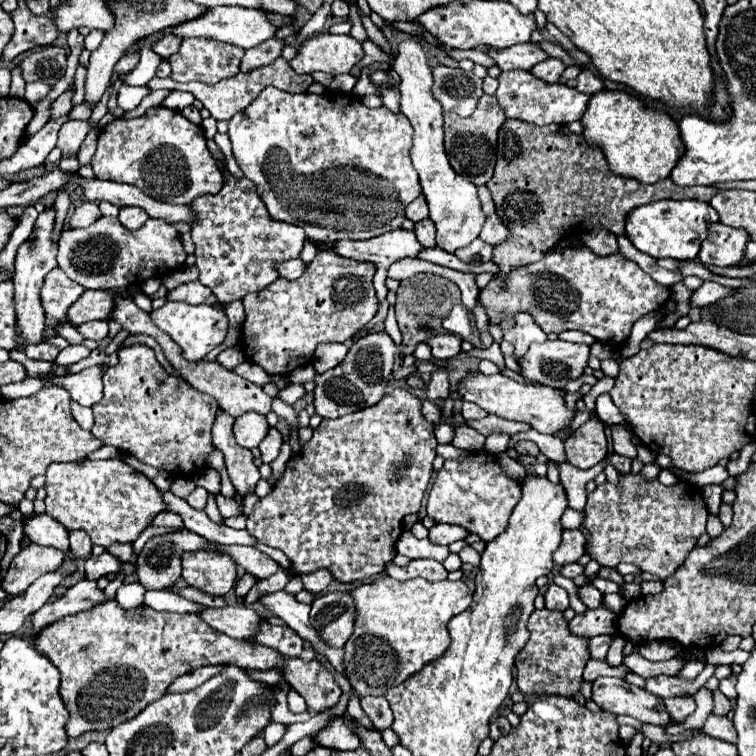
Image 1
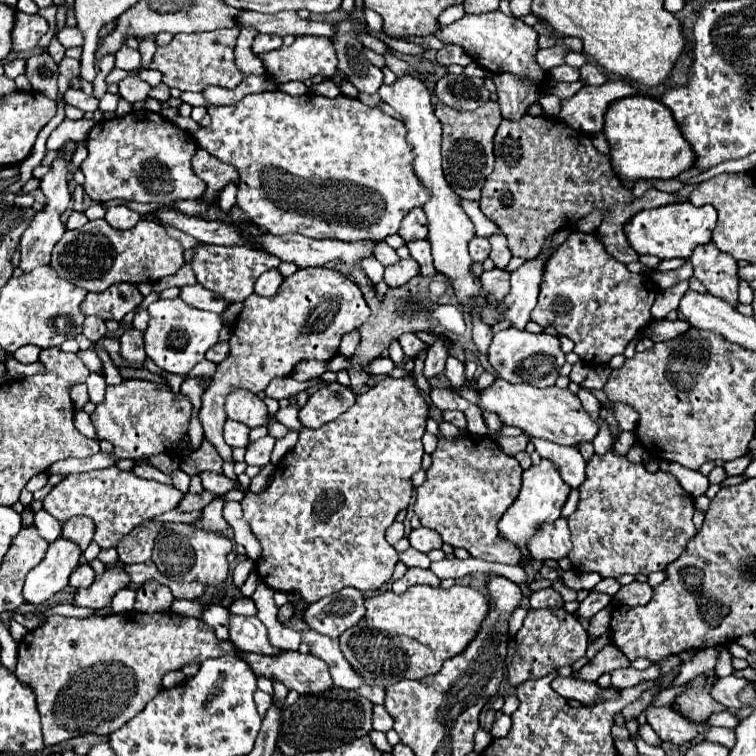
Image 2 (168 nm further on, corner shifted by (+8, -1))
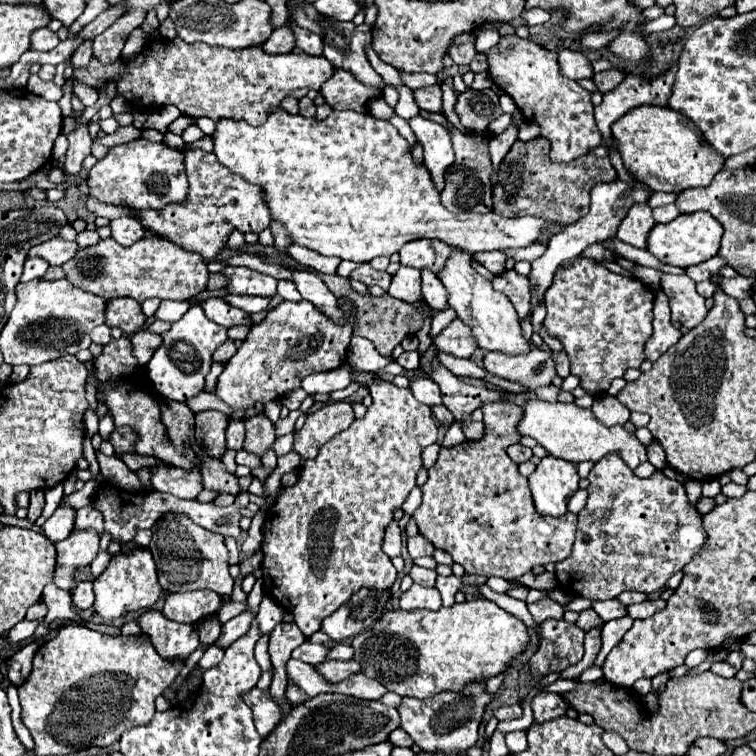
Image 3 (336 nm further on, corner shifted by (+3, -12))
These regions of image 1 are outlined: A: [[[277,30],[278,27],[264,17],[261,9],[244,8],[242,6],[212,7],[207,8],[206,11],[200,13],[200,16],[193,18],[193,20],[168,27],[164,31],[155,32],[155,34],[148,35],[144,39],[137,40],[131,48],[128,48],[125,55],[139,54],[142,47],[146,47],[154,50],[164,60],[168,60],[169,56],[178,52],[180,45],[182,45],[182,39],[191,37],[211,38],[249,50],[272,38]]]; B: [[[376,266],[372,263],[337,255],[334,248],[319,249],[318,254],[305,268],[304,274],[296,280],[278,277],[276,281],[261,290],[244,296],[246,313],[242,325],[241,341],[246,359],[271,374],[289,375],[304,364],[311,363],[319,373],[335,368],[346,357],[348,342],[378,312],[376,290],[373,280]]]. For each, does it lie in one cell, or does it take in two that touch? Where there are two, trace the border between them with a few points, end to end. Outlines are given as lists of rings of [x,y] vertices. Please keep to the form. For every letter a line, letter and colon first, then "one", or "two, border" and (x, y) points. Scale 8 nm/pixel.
A: two, border (181, 39), (177, 35), (167, 33), (152, 48)
B: two, border (345, 341), (320, 343), (313, 351), (311, 362)

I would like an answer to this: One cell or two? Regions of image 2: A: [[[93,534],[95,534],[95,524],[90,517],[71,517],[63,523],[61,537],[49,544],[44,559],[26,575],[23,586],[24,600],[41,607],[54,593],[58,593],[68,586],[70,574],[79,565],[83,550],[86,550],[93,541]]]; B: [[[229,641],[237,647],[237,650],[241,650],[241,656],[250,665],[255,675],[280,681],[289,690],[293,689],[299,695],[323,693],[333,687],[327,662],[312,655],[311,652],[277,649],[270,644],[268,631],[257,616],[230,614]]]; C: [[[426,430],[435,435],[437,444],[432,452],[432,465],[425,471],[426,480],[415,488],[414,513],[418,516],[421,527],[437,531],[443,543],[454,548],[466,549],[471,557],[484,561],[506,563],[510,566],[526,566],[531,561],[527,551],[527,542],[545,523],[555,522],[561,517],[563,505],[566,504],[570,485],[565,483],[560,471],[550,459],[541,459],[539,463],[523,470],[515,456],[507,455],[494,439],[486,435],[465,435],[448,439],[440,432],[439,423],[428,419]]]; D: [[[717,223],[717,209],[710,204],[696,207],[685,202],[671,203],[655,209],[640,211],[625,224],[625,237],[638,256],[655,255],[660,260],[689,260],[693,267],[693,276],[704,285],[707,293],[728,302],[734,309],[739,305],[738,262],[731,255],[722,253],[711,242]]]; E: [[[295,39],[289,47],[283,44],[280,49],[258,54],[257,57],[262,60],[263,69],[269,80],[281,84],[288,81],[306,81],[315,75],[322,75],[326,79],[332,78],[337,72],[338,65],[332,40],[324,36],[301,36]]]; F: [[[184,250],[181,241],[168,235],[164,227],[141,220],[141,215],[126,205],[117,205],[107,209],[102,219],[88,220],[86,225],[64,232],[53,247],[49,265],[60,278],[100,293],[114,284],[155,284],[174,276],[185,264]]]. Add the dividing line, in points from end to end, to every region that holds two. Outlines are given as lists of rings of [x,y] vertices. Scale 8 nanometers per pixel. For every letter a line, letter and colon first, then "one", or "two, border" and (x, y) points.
A: two, border (61, 536), (63, 535), (73, 540), (83, 549)
B: two, border (241, 652), (258, 652), (270, 656), (283, 652)
C: two, border (523, 470), (517, 497), (497, 523), (499, 532), (520, 550), (523, 555), (521, 563)
D: two, border (710, 242), (700, 244), (691, 253), (689, 259)
E: one
F: two, border (102, 218), (118, 229), (129, 228), (140, 220)

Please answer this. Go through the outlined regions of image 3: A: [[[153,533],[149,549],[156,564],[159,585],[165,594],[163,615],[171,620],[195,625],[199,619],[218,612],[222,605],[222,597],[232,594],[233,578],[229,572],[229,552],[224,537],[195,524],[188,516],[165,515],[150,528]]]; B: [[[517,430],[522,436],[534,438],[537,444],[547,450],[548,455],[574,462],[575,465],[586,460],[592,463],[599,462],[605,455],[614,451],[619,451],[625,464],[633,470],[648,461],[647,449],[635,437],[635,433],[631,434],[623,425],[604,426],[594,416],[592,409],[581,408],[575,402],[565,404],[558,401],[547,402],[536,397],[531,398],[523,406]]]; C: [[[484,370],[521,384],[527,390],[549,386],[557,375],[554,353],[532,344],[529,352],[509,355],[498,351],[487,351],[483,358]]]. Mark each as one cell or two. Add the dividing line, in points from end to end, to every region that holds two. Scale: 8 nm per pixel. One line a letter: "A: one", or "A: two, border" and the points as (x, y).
A: two, border (166, 593), (168, 591), (180, 592), (205, 588), (215, 591), (221, 597)
B: one
C: one

